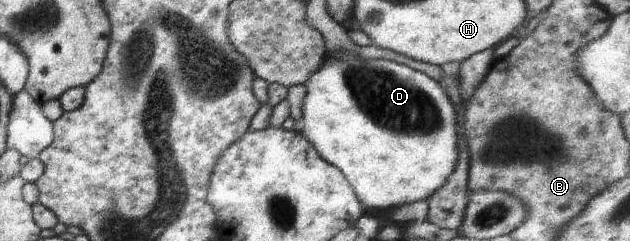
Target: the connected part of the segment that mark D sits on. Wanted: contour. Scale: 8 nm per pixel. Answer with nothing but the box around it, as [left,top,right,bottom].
[301,50,460,215]

